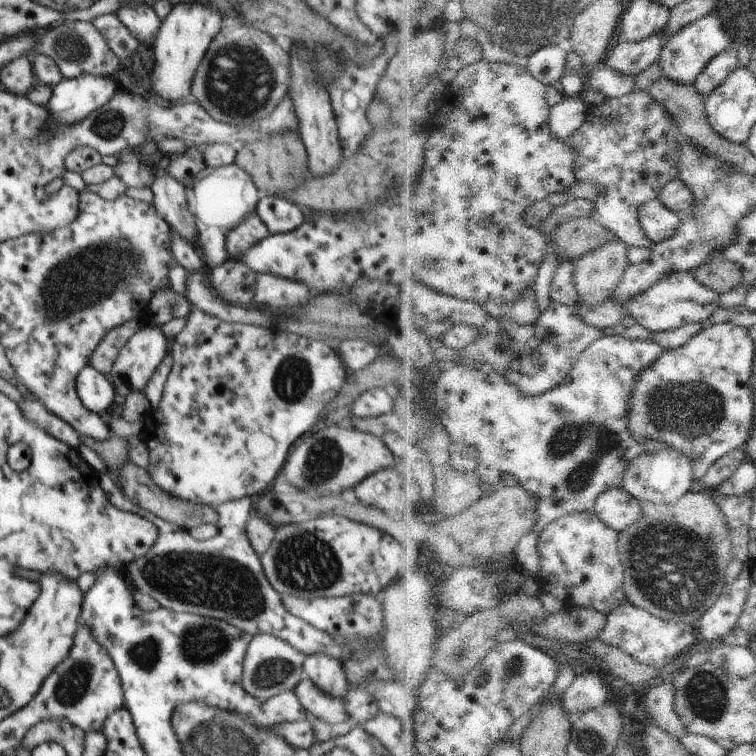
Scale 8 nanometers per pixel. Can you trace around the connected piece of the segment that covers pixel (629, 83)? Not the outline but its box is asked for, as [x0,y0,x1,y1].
[590,65,636,98]

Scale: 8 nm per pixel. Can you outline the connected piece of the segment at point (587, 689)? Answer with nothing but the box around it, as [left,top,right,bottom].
[564,671,610,719]

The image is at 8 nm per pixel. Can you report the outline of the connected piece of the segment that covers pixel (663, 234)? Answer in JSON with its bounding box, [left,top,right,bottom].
[641,199,683,244]

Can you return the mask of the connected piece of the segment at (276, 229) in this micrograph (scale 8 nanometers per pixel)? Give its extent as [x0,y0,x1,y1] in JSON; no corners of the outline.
[255,193,306,234]

